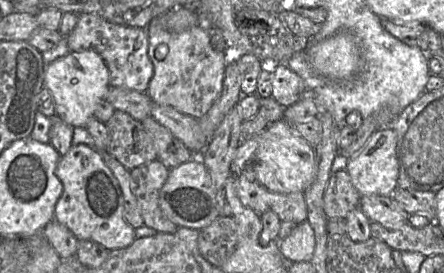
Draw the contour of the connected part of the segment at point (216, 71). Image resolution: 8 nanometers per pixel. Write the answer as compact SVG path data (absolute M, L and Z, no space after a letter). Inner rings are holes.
M156 17L146 27L146 32L149 40L148 57L154 67L146 94L155 104L173 107L195 119L201 118L221 93L230 54L213 48L210 34L203 25L173 33L164 29ZM162 43L167 45L168 53L162 60L158 60L155 50Z

